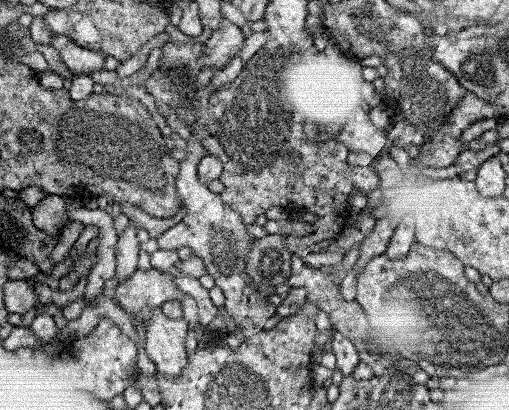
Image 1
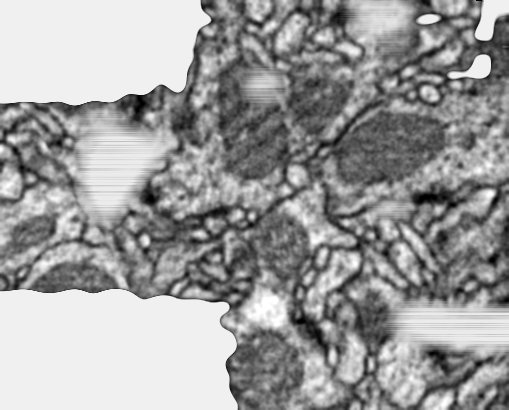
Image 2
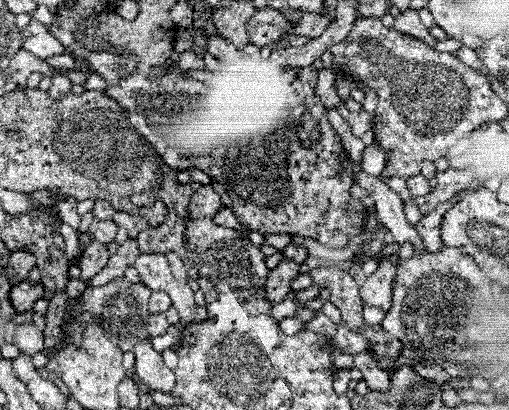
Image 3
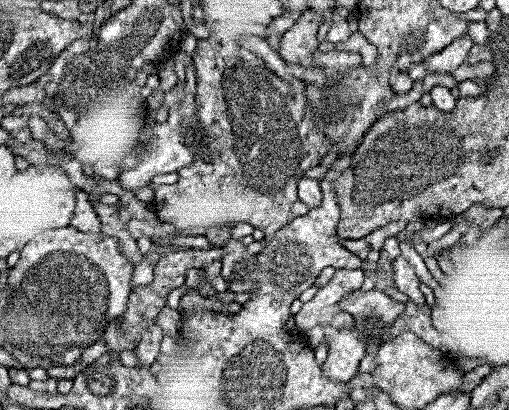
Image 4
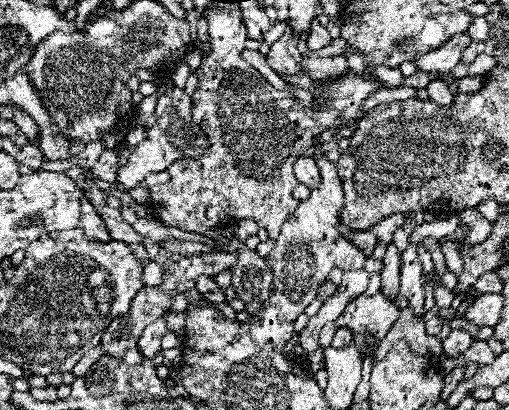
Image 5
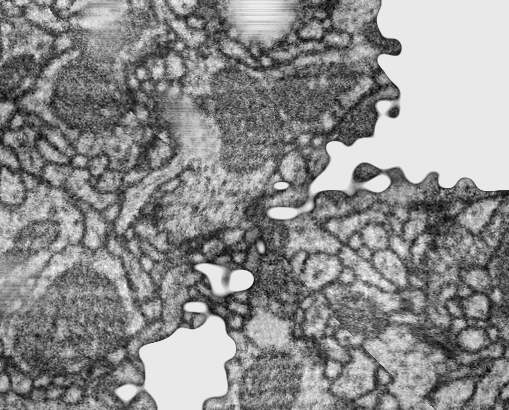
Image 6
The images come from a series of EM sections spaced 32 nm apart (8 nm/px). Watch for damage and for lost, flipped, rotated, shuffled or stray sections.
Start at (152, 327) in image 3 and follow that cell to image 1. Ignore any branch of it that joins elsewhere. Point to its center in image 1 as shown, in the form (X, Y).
(173, 309)

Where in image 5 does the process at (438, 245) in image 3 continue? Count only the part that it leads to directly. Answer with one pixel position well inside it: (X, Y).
(93, 226)

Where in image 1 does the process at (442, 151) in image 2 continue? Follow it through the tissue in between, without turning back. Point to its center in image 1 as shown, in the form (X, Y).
(13, 135)

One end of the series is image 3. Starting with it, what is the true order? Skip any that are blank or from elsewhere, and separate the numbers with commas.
3, 6, 2, 4, 5, 1

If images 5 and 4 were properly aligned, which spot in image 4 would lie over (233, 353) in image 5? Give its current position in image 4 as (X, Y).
(230, 348)

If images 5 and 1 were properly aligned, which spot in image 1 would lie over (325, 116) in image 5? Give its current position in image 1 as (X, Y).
(187, 114)

